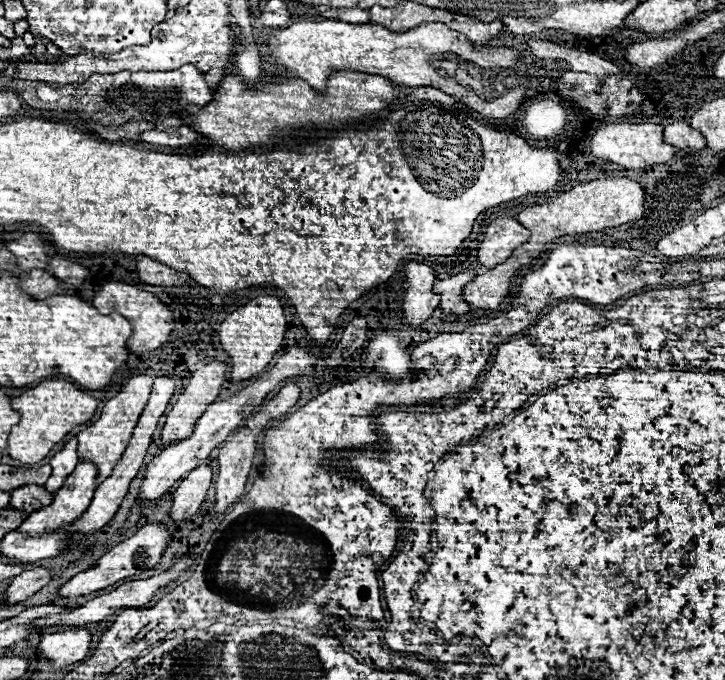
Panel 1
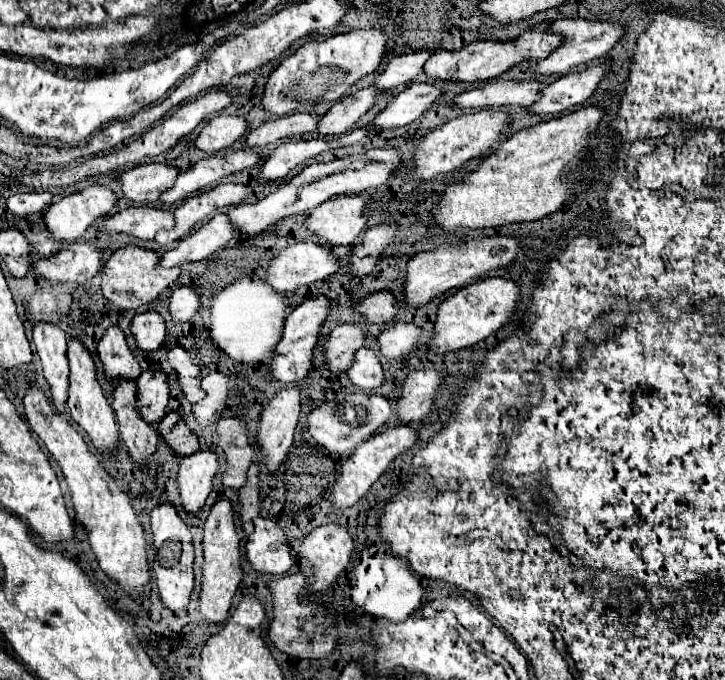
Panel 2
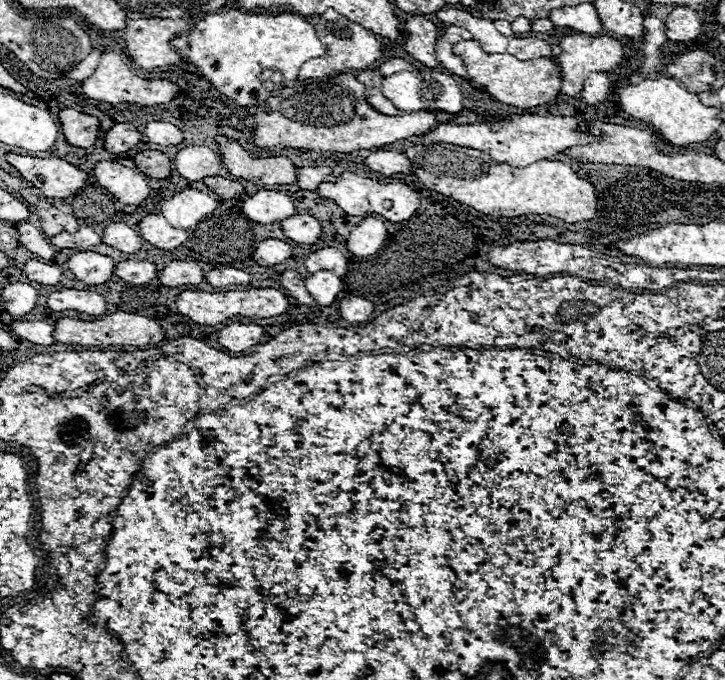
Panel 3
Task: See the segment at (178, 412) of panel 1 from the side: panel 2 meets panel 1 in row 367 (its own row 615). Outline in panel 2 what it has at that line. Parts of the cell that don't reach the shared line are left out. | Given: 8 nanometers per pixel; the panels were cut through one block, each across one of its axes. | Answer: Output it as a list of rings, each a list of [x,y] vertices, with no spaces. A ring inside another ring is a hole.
[[[228,498],[218,500],[204,524],[204,566],[202,566],[202,592],[200,592],[200,612],[206,622],[218,624],[226,620],[232,596],[236,594],[236,588],[242,578],[242,554],[240,554],[240,536],[236,532],[234,522],[234,506]]]

